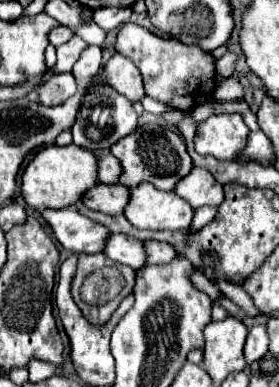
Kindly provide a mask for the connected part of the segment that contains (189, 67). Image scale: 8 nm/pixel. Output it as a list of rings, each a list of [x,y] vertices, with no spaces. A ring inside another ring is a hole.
[[[126,23],[118,31],[116,51],[132,59],[140,69],[146,95],[172,109],[194,109],[198,103],[204,103],[216,89],[216,59],[210,51],[202,51],[196,45],[184,45],[178,39],[158,37],[136,23]]]

